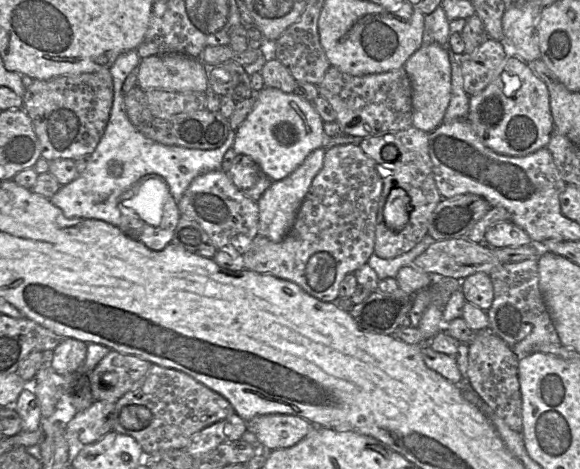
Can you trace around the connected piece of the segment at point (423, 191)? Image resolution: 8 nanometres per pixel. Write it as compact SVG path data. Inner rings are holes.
M411 126L394 133L365 137L359 144L363 152L377 163L377 171L383 182L374 243L374 254L381 259L399 257L419 244L427 234L433 211L442 200L433 175L428 139L429 133ZM395 187L402 188L408 194L411 204L409 221L398 232L388 229L383 218L383 207L390 191Z

